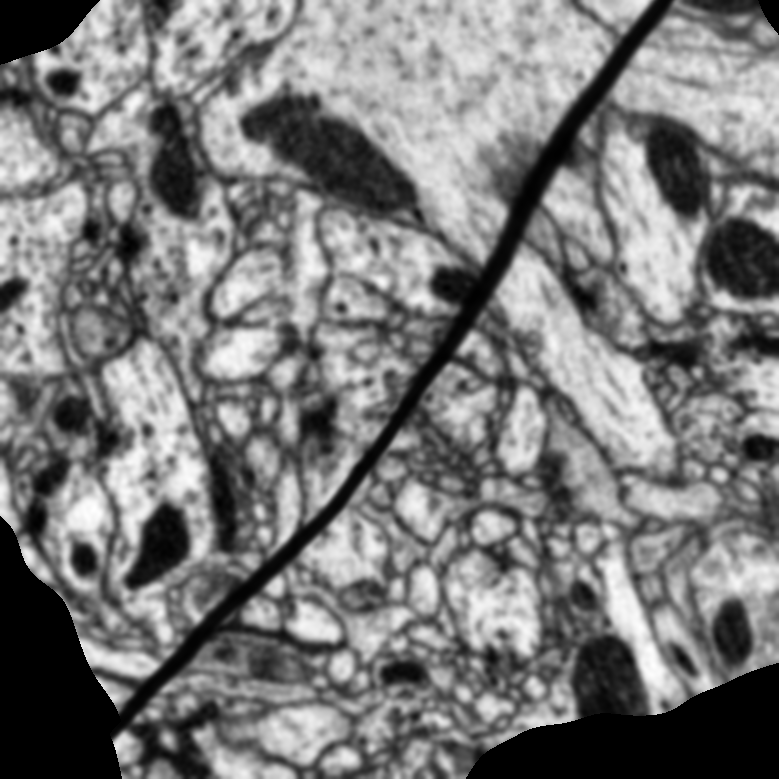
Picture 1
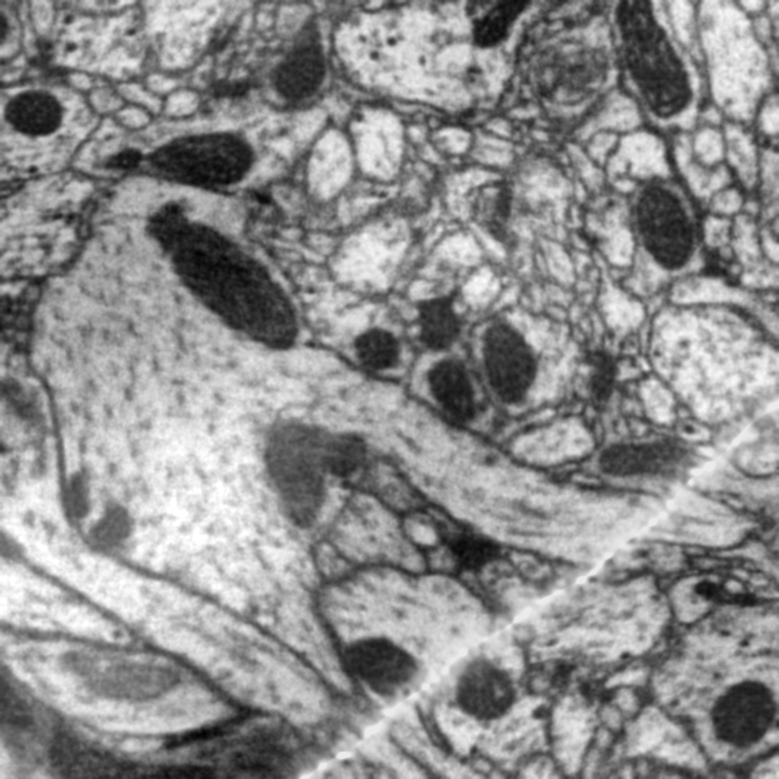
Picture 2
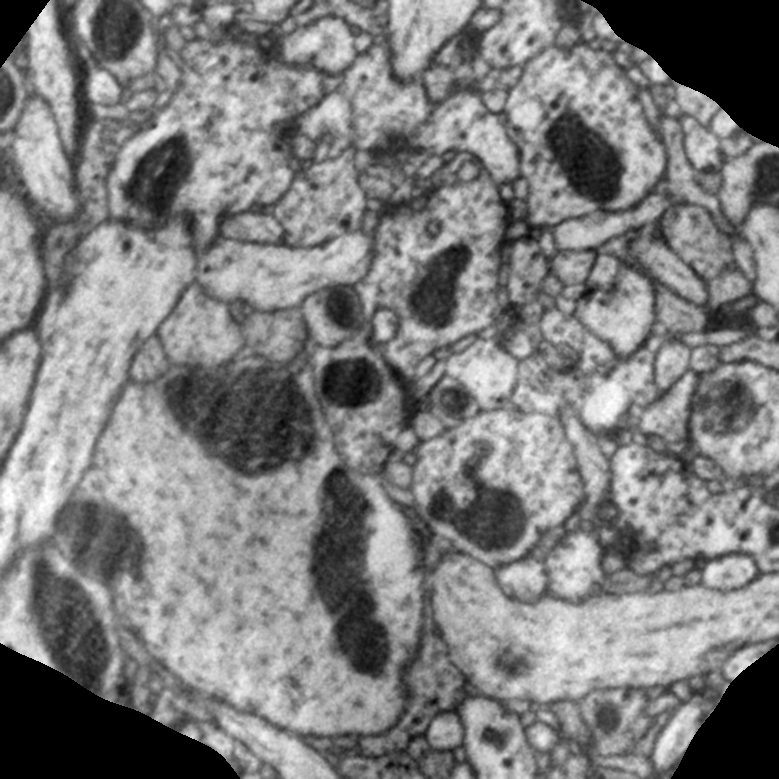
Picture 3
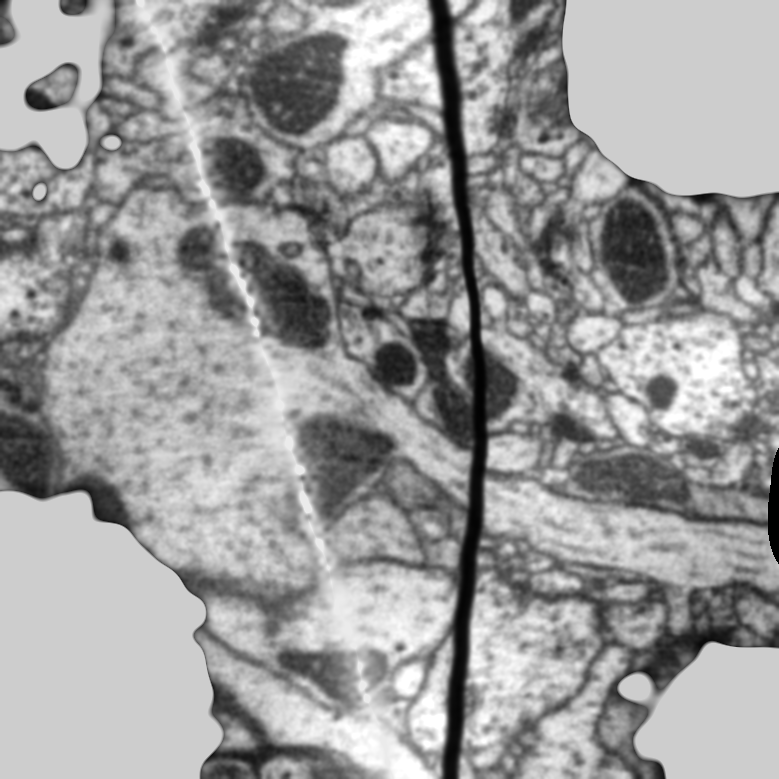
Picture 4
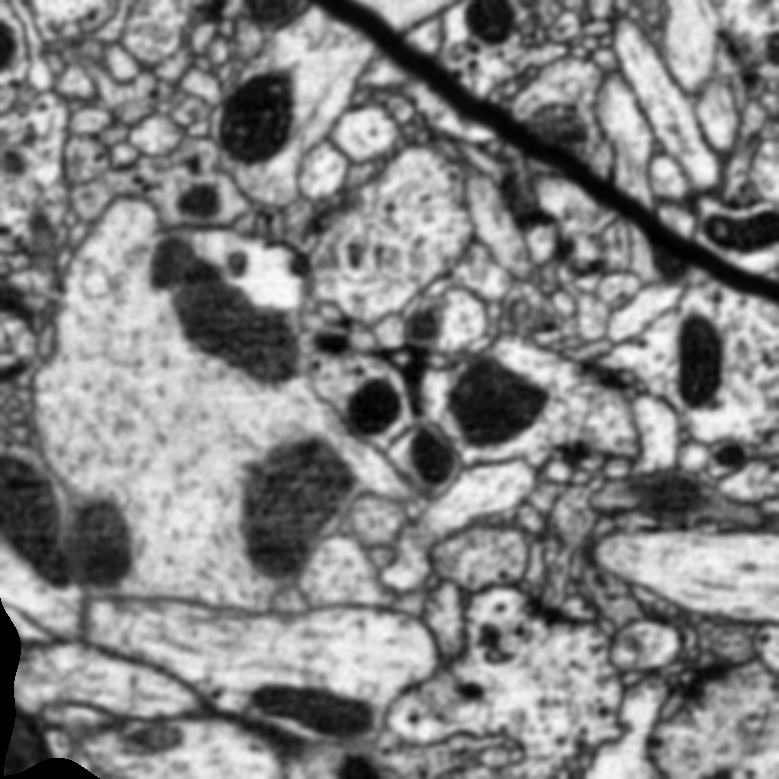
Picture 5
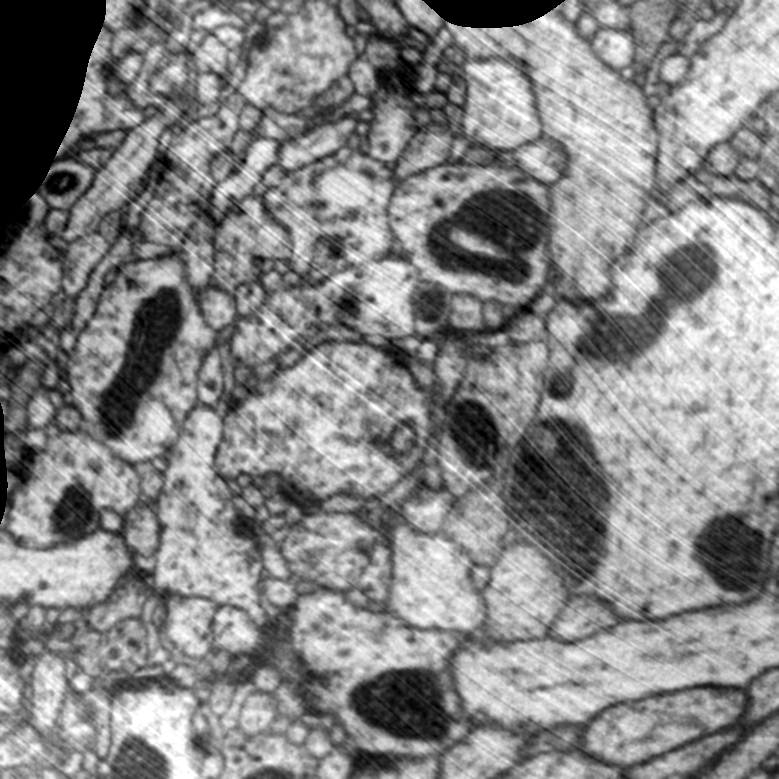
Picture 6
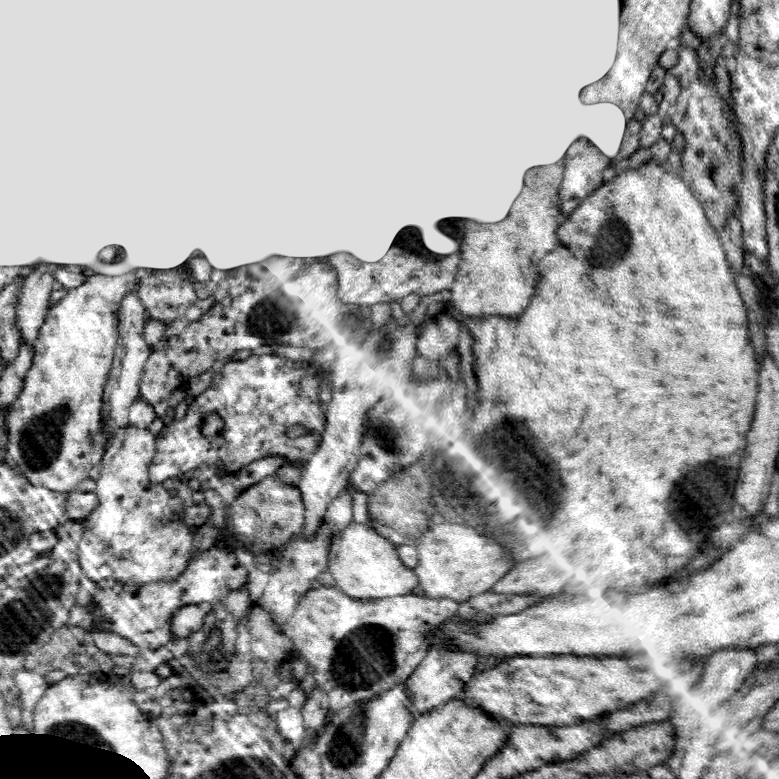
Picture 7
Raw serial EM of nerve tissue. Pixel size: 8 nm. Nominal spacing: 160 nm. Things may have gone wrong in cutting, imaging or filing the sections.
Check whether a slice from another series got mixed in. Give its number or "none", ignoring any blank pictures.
none

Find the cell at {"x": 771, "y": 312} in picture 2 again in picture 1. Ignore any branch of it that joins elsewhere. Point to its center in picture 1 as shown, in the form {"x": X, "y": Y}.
{"x": 423, "y": 594}

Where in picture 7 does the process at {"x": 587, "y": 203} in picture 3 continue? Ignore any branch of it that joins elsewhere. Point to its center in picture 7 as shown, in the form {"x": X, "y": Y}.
{"x": 54, "y": 437}

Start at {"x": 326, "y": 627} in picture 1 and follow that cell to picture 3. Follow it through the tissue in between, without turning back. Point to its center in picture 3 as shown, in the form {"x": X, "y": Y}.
{"x": 672, "y": 360}

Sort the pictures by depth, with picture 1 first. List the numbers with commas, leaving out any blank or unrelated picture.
1, 2, 4, 5, 3, 6, 7

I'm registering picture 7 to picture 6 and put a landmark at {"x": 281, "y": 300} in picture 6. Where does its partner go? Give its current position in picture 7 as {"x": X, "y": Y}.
{"x": 212, "y": 321}

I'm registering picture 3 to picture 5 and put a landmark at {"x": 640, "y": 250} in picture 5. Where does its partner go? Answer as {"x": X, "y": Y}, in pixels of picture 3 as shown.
{"x": 621, "y": 265}

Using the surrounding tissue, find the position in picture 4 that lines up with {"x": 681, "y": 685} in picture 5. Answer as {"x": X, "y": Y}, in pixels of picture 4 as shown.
{"x": 656, "y": 655}

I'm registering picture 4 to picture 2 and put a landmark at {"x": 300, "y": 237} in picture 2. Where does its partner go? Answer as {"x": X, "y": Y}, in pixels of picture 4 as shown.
{"x": 321, "y": 250}

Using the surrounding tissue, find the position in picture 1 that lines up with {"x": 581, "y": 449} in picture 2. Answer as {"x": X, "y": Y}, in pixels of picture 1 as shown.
{"x": 536, "y": 431}

